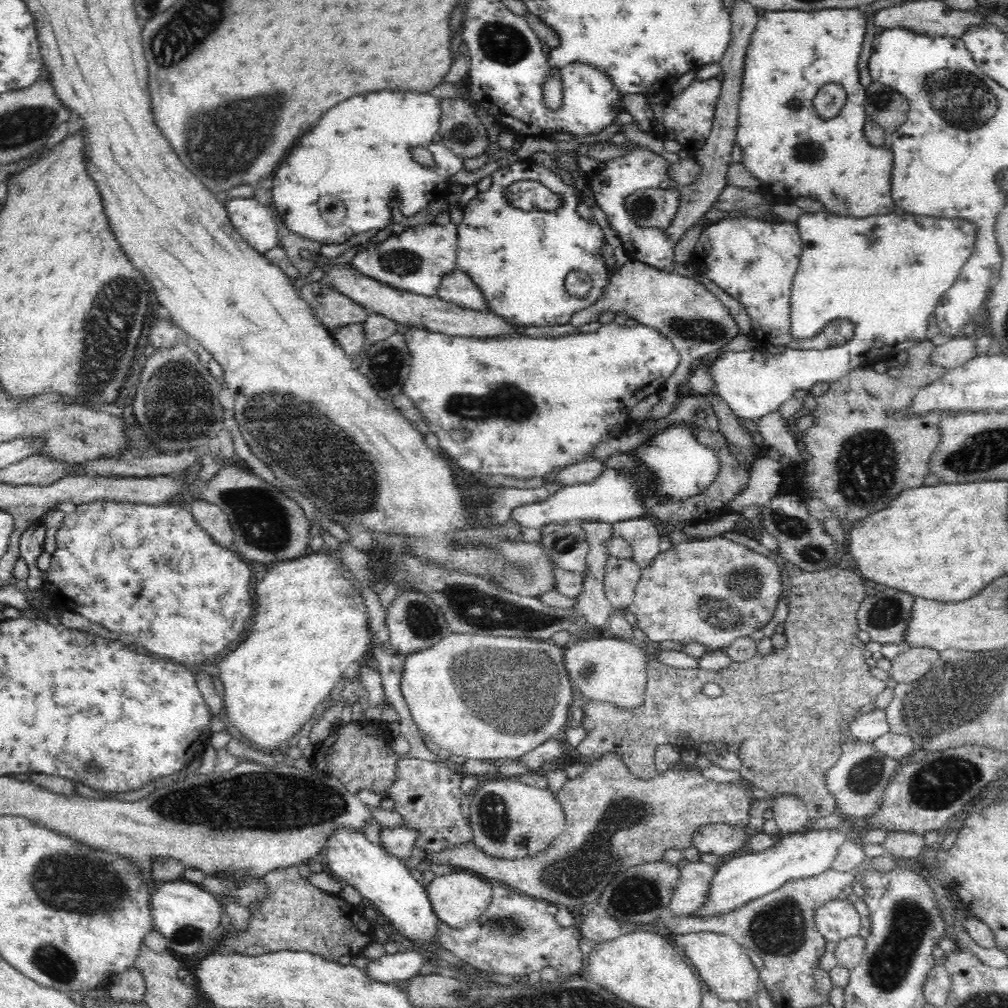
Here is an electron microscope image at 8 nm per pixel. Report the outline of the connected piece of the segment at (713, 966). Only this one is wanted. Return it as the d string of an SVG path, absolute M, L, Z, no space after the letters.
M695 932L675 935L676 948L690 960L702 984L716 993L722 1000L753 1001L757 995L759 972L750 960L748 950L728 934Z

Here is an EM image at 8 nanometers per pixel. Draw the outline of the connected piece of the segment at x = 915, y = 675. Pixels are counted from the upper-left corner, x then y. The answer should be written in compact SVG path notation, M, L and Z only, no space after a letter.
M904 647L904 650L891 660L892 684L912 683L923 678L939 658L939 652L930 647Z

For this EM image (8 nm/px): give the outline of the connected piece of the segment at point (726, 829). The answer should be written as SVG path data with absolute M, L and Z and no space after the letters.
M706 824L693 832L692 845L700 853L710 852L724 861L732 856L736 850L746 848L749 830L728 824Z

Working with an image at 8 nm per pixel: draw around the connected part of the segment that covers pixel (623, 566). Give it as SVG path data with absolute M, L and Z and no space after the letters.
M608 557L603 585L605 595L615 607L627 607L632 602L641 570L634 559Z

